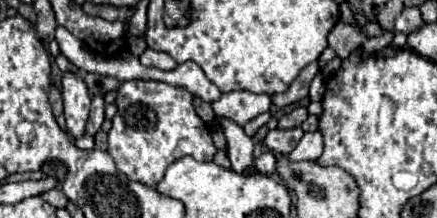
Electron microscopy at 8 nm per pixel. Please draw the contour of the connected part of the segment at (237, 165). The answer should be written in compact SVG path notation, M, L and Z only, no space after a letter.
M219 118L219 124L223 126L223 132L227 138L227 156L231 160L231 168L237 174L255 174L253 140L243 132L241 126L237 126L231 120Z

